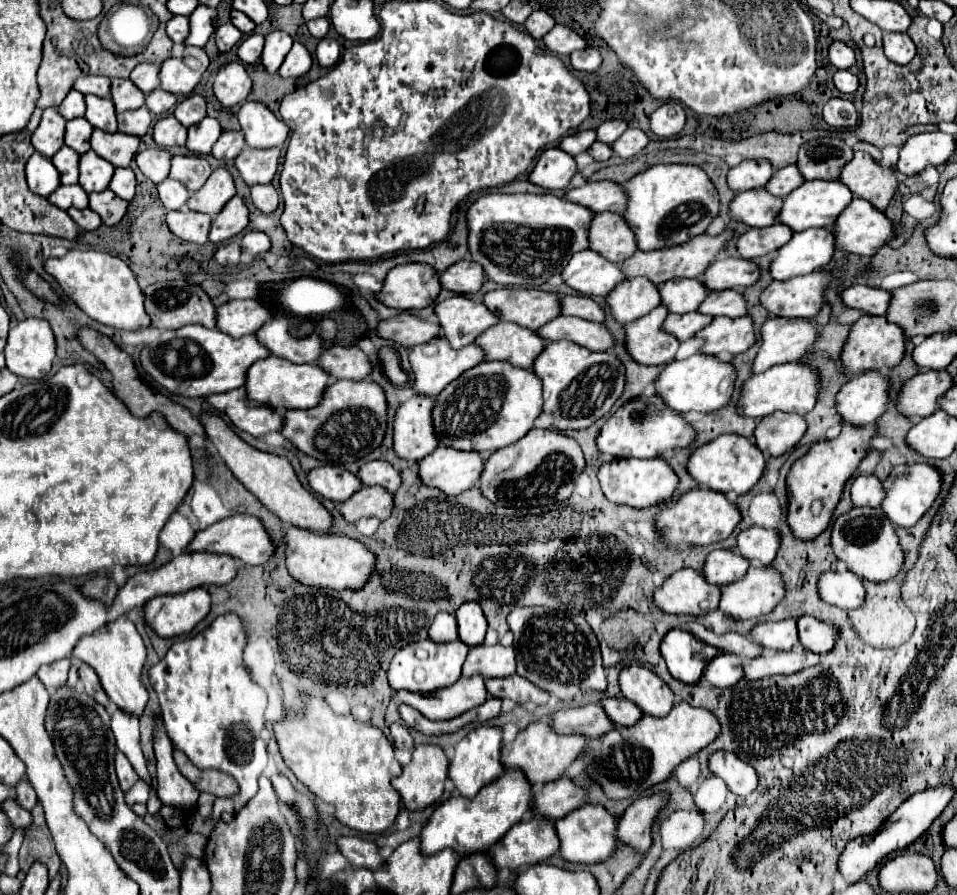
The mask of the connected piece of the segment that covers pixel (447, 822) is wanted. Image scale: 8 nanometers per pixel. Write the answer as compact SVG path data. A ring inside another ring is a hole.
M506 770L498 780L486 784L474 798L456 794L442 802L430 816L428 824L422 828L422 852L434 854L442 848L454 848L462 856L484 852L496 844L514 824L532 812L530 800L534 800L534 790L522 770Z

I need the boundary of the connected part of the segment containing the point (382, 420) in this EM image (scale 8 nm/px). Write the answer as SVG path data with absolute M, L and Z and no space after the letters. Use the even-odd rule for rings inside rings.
M338 380L326 388L324 398L316 408L284 412L282 434L312 458L344 464L346 450L352 458L362 458L382 444L386 430L388 402L384 390L372 380Z

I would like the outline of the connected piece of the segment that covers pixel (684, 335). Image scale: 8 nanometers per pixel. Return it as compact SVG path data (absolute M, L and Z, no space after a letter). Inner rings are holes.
M686 312L682 316L670 314L664 322L664 330L678 336L680 342L692 338L696 332L700 332L706 324L710 324L714 316L702 316L702 312Z

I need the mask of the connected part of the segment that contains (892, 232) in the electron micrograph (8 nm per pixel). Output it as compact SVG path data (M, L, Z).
M854 198L838 216L834 228L836 246L862 256L874 256L884 244L902 232L902 222L890 220L868 200Z

